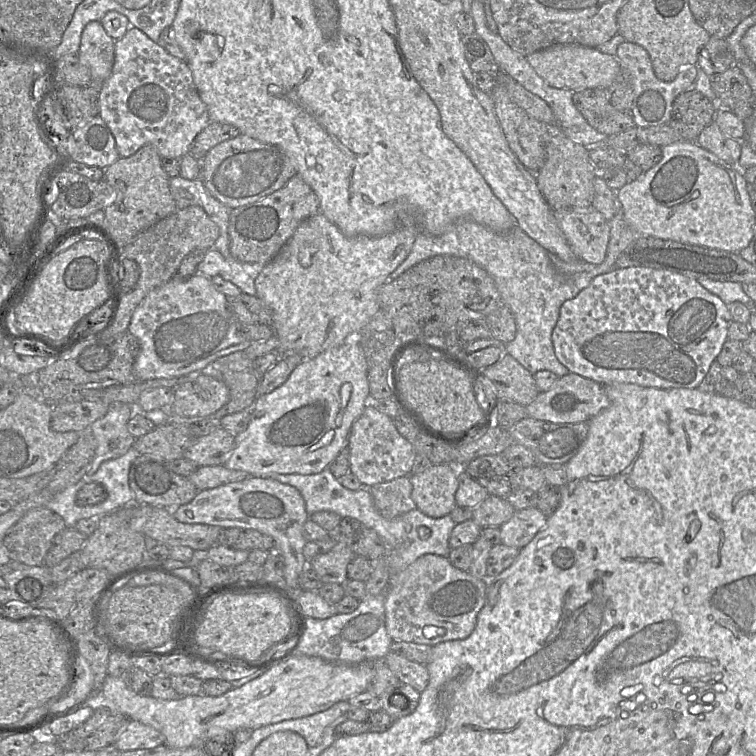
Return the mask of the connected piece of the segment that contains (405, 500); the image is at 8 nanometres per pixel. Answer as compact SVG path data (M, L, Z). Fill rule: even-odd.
M402 476L367 488L375 508L385 519L390 520L416 509L411 498L412 484L409 476Z

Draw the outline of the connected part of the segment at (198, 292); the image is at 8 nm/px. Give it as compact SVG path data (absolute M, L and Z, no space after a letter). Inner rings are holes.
M201 273L188 279L174 276L153 289L133 312L128 332L140 343L140 353L133 364L137 381L183 377L218 358L244 352L251 344L239 330L226 296Z

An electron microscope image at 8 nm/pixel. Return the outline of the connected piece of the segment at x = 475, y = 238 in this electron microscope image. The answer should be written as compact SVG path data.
M461 219L439 236L418 233L409 255L386 278L385 283L390 283L416 264L438 255L468 259L493 278L501 297L501 305L510 309L516 321L516 335L506 344L507 354L532 375L541 370L548 370L560 378L570 372L555 356L552 331L562 304L589 286L596 278L593 277L595 269L571 274L560 273L554 268L550 253L519 227L496 232L470 219Z

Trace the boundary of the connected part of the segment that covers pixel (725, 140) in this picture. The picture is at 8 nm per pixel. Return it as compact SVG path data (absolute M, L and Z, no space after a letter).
M714 121L700 133L696 143L730 165L736 165L741 154L741 141L724 135Z

